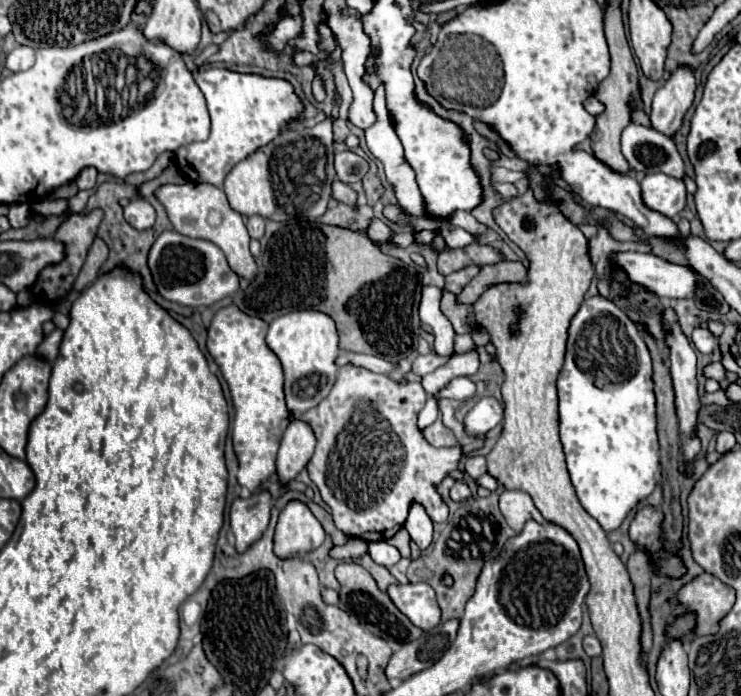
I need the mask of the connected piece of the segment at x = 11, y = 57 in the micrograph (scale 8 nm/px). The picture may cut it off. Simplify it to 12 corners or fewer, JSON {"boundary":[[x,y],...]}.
{"boundary":[[15,47],[7,55],[7,69],[17,73],[35,63],[31,47]]}

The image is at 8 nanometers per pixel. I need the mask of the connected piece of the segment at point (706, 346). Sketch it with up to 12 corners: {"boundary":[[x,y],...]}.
{"boundary":[[705,327],[693,331],[693,343],[701,353],[719,347],[713,333]]}

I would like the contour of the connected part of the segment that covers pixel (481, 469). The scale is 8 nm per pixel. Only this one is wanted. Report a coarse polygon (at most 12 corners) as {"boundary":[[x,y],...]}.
{"boundary":[[483,457],[467,459],[465,469],[473,479],[487,471]]}

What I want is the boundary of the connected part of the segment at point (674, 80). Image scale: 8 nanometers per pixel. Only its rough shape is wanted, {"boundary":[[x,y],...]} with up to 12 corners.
{"boundary":[[677,65],[653,97],[653,129],[671,137],[693,105],[693,67]]}

